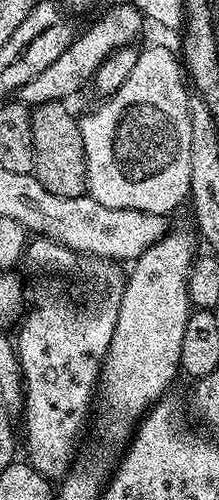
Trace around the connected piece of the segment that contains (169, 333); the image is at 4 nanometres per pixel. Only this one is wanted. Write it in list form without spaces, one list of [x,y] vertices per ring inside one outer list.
[[[173,232],[166,235],[160,242],[149,247],[147,253],[138,257],[132,264],[133,272],[128,272],[125,292],[121,294],[121,304],[115,321],[115,333],[111,335],[111,345],[102,363],[99,380],[101,416],[97,419],[97,435],[105,443],[124,444],[132,436],[142,416],[168,392],[165,390],[181,371],[183,332],[187,329],[187,317],[191,310],[188,276],[195,262],[194,236],[190,235]]]

